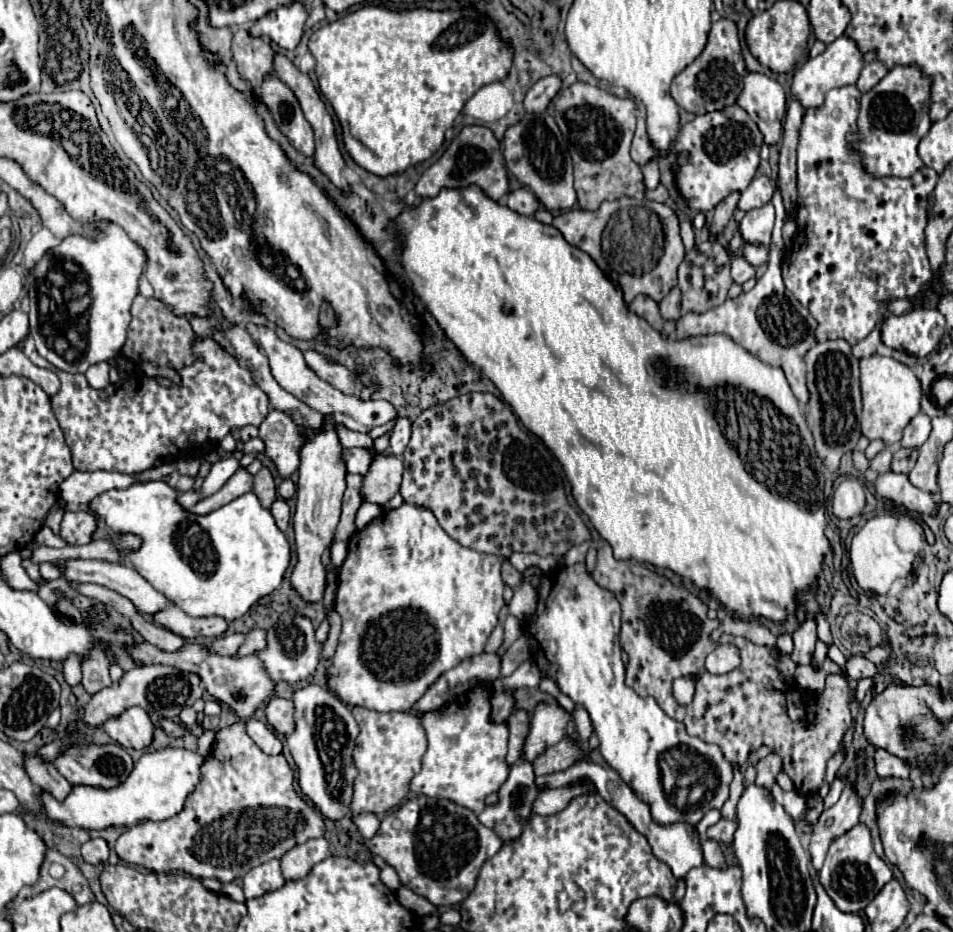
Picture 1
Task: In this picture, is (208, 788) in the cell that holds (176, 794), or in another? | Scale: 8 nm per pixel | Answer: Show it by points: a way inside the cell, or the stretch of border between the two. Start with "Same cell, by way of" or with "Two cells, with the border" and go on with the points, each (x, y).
Two cells, with the border (165, 820), (166, 818), (176, 816), (178, 812), (183, 810), (186, 798), (194, 792), (195, 785), (199, 784), (200, 766), (202, 766), (203, 762)

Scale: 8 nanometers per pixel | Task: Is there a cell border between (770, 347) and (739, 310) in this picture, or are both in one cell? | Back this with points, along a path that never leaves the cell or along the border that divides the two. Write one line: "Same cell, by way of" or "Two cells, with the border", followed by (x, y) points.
Same cell, by way of (756, 328)

